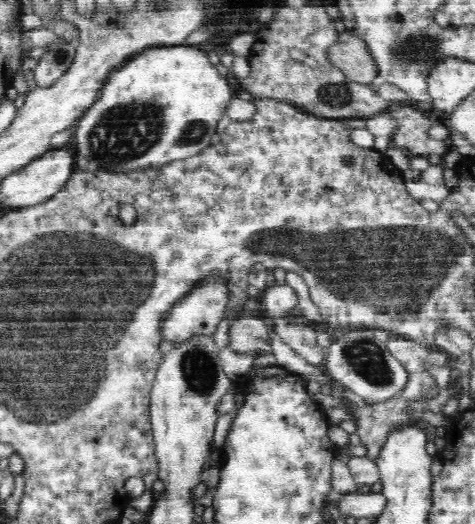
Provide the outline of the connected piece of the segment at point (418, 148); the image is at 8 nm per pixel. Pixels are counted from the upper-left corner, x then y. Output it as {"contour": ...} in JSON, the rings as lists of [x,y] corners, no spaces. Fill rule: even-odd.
{"contour":[[[401,106],[401,108],[387,108],[387,113],[395,117],[397,123],[396,134],[392,138],[391,146],[407,148],[411,154],[443,154],[449,149],[449,144],[431,140],[427,138],[427,128],[431,126],[431,120],[419,114],[411,106]]]}

